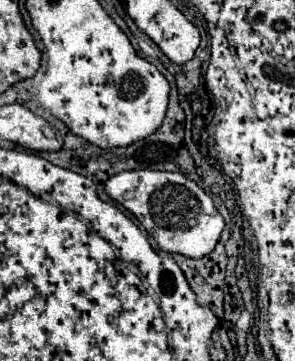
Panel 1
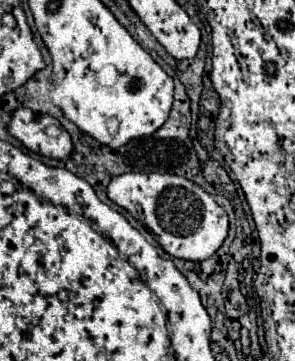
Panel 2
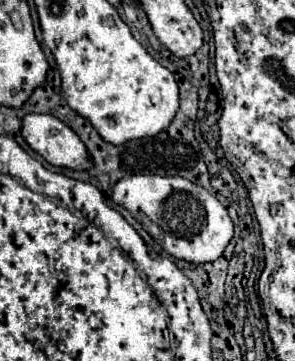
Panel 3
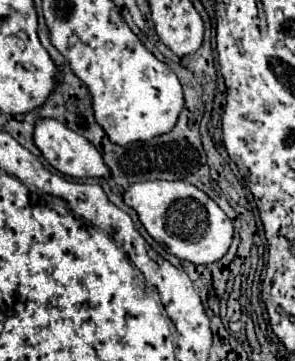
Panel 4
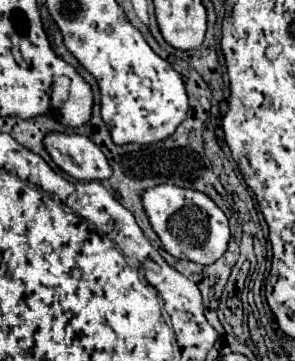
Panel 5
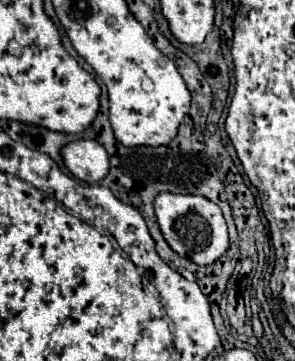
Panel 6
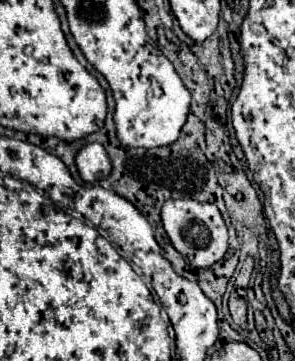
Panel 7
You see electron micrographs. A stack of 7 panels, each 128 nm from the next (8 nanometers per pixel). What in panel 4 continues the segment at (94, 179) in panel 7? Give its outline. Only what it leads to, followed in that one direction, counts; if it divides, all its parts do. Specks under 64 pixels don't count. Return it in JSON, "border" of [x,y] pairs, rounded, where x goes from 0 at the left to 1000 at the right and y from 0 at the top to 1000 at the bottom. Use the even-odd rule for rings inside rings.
{"border":[[[129,332],[122,338],[122,366],[115,366],[115,393],[136,410],[142,432],[210,482],[244,488],[244,493],[366,493],[366,460],[353,454],[339,421],[325,421],[325,410],[312,410],[312,399],[298,399],[298,388],[285,388],[285,377],[258,371],[251,360],[224,355],[210,338],[197,332]]]}

